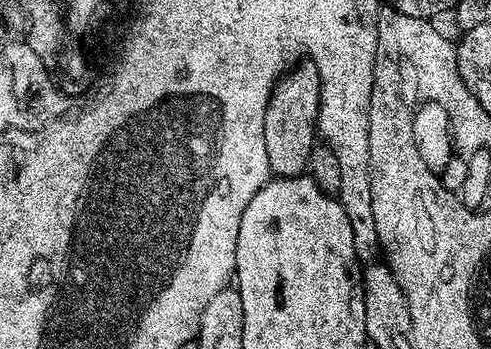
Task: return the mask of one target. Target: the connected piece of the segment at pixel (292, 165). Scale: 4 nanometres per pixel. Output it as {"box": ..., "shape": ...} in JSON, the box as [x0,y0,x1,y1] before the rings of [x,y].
{"box":[265,58,319,180],"shape":[[[306,58],[275,81],[265,110],[265,154],[269,154],[272,177],[284,180],[307,172],[309,154],[317,147],[319,122],[319,75]]]}

